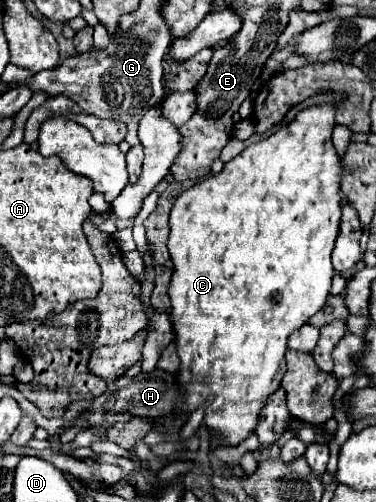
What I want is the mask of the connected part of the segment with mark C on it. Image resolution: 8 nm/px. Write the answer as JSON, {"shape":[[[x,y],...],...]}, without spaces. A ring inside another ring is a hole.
{"shape":[[[321,105],[305,109],[297,115],[297,119],[285,127],[281,127],[277,133],[273,133],[269,139],[263,139],[259,143],[249,145],[241,155],[225,163],[223,171],[219,175],[209,175],[191,189],[183,191],[171,209],[171,235],[169,235],[169,253],[173,261],[173,277],[169,285],[169,299],[171,299],[171,323],[175,331],[175,343],[177,343],[177,355],[179,355],[179,375],[177,383],[183,389],[183,397],[177,399],[175,411],[179,413],[191,413],[201,403],[209,403],[205,407],[203,423],[207,429],[223,439],[223,445],[237,447],[241,441],[245,441],[251,433],[255,433],[259,415],[265,407],[265,401],[271,393],[279,389],[281,377],[285,373],[285,351],[287,351],[287,339],[289,335],[305,325],[309,317],[313,317],[327,301],[331,279],[335,275],[331,265],[331,249],[335,243],[335,237],[339,235],[339,217],[341,217],[341,193],[339,183],[343,177],[343,163],[337,151],[331,145],[331,131],[335,127],[335,105]]]}

